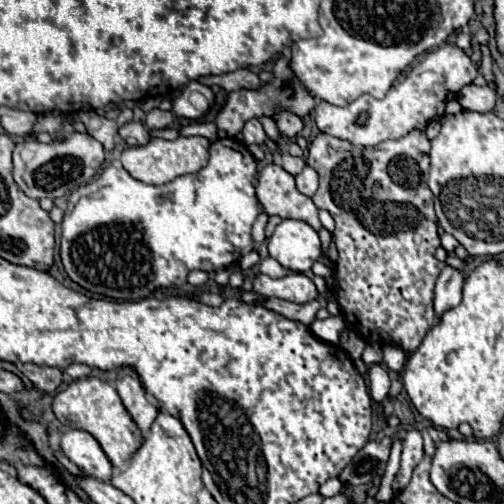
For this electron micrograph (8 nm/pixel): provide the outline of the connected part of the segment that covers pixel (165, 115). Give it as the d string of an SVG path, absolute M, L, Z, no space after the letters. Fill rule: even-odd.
M152 109L146 117L148 129L166 129L166 127L172 125L172 121L174 121L174 113L162 111L162 109Z

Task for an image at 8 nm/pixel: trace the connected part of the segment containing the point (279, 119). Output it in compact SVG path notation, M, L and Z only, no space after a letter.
M288 111L278 113L278 115L274 117L274 121L276 121L276 125L278 125L280 133L288 135L290 139L294 139L294 137L300 133L300 129L304 127L304 125L302 125L302 119L298 119L298 115L288 113Z

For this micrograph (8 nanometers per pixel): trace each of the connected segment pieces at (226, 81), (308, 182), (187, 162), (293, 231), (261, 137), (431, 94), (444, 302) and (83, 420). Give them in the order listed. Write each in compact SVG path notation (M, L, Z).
M236 69L236 71L226 73L226 75L208 75L208 77L200 77L198 81L208 85L208 87L218 85L218 87L226 89L228 93L238 91L238 89L254 89L254 87L262 85L258 75L252 73L250 69Z
M306 165L304 171L296 175L296 187L298 187L298 191L302 195L312 197L316 193L316 189L318 189L318 173L312 167Z
M178 137L176 141L152 139L148 145L142 145L142 147L126 147L122 151L120 161L134 179L148 185L162 185L180 175L200 171L208 163L208 147L210 147L210 141L204 137Z
M284 219L268 239L268 253L284 269L306 273L320 259L322 247L318 233L308 223Z
M250 119L244 129L242 129L242 137L246 145L264 145L266 143L266 133L262 129L262 123L258 119Z
M446 43L434 51L430 51L421 63L410 71L401 82L396 82L388 95L378 101L370 95L360 95L346 107L336 107L326 101L318 103L318 129L334 135L338 139L346 139L352 145L372 147L388 139L400 139L414 127L426 129L432 119L438 119L445 112L446 99L458 97L460 89L474 81L476 65L470 57L458 49L454 43Z
M444 267L436 287L434 287L434 315L440 319L448 309L456 307L462 299L462 285L464 285L464 277L462 271L454 269L454 267Z
M86 377L86 379L74 381L72 385L68 385L64 391L60 391L54 397L52 407L54 407L56 417L64 425L68 425L72 429L82 429L82 431L88 431L90 435L94 435L96 441L102 445L110 463L118 469L122 469L128 463L128 459L142 445L142 433L140 433L138 425L132 421L126 407L122 405L116 389L98 377Z

